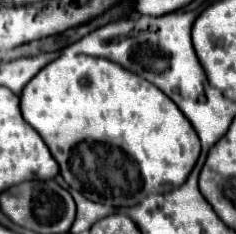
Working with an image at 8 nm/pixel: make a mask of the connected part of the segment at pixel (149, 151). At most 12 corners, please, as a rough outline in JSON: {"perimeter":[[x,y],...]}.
{"perimeter":[[59,55],[21,113],[69,187],[115,207],[183,185],[195,129],[149,81]]}

